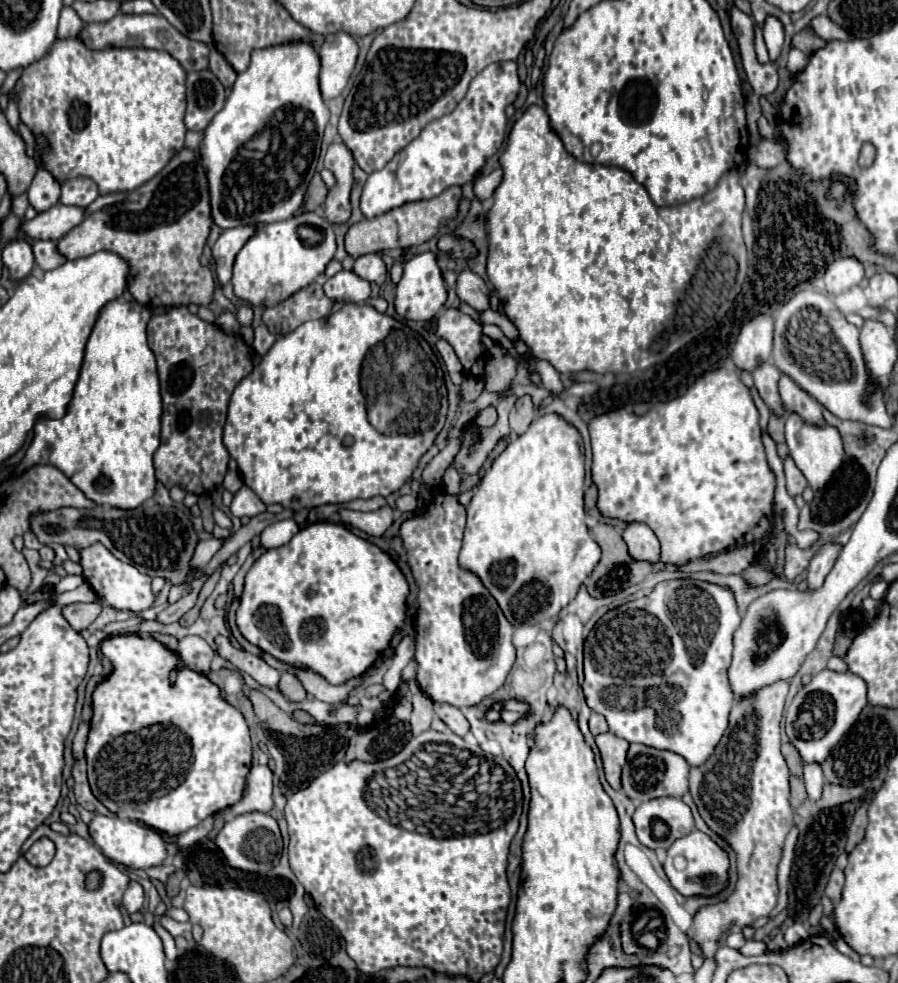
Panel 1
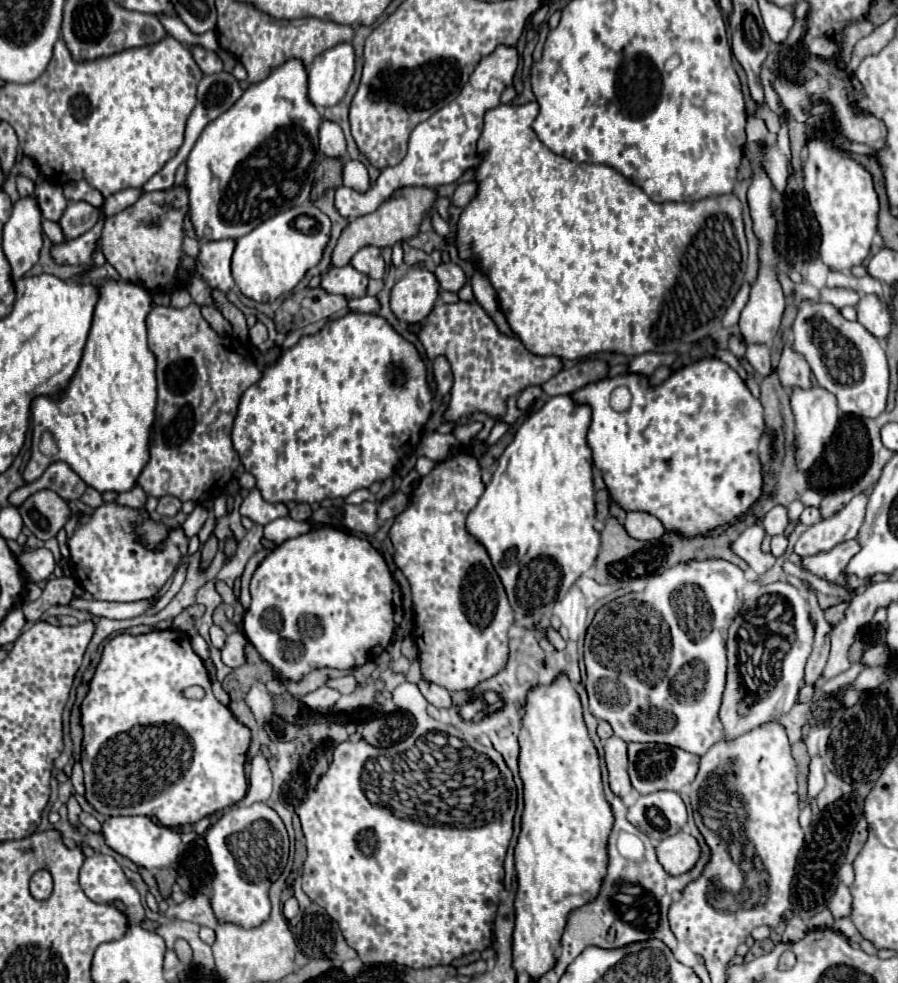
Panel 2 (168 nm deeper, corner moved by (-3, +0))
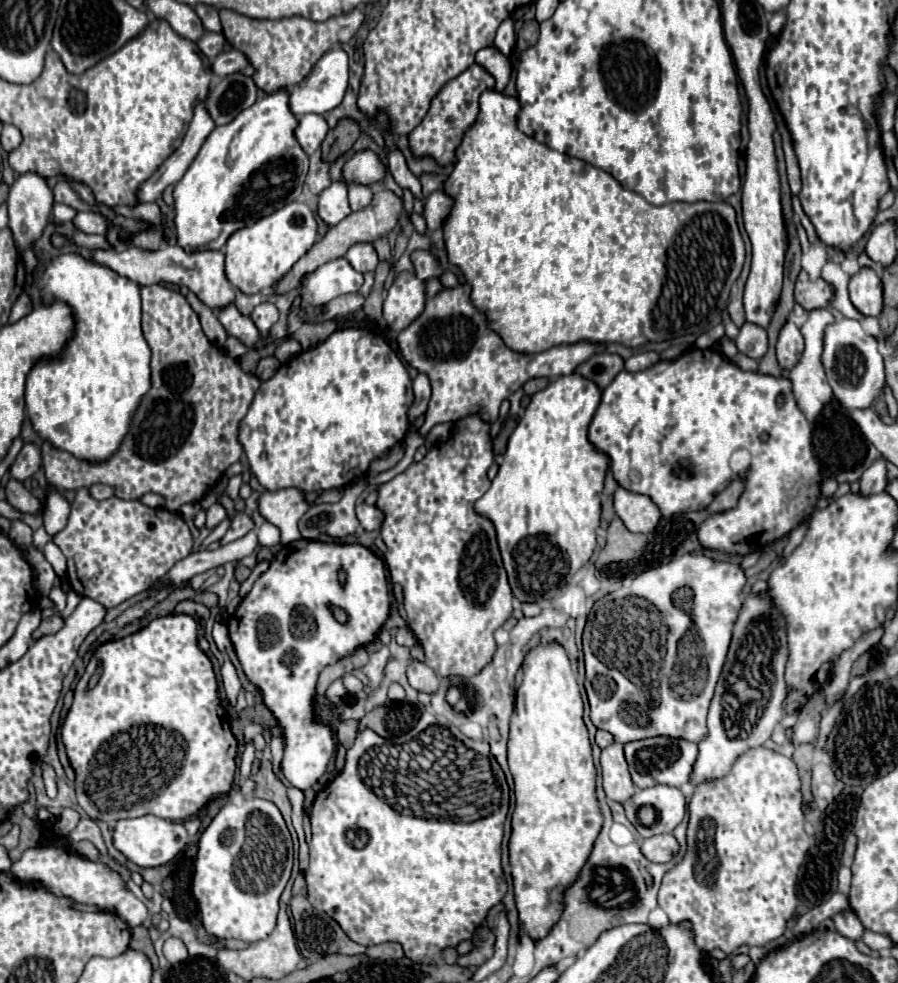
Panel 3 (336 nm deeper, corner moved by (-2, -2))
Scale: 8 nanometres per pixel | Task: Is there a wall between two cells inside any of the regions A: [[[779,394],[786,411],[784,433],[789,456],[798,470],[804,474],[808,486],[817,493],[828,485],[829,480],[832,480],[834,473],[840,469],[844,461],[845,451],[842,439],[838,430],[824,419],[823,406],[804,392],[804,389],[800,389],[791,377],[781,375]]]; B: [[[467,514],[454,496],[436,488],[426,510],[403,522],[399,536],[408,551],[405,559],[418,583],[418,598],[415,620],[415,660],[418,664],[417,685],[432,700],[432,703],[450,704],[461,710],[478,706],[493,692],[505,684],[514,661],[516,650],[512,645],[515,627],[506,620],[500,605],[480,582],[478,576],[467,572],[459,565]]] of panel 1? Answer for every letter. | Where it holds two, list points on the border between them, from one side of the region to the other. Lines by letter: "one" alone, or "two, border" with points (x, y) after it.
A: two, border (786, 414), (794, 412), (809, 424), (827, 424)
B: one

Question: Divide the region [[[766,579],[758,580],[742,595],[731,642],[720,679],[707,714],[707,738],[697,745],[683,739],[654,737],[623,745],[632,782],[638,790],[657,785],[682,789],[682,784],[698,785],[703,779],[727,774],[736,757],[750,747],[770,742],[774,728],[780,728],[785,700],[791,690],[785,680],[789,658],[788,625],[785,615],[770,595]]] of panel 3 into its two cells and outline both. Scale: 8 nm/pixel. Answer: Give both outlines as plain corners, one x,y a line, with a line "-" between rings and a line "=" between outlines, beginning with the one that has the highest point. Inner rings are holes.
763,578
752,586
750,592
748,588
742,595
724,667
707,714
707,738
697,745
699,756
690,786
698,785
703,779
727,774
736,757
750,747
770,743
766,740
770,740
776,726
780,728
785,700
791,690
785,680
789,658
788,625
769,590
768,582
=
654,737
645,738
623,745
632,782
638,790
657,785
682,789
682,784
690,785
694,764
698,760
699,748
695,742
683,739

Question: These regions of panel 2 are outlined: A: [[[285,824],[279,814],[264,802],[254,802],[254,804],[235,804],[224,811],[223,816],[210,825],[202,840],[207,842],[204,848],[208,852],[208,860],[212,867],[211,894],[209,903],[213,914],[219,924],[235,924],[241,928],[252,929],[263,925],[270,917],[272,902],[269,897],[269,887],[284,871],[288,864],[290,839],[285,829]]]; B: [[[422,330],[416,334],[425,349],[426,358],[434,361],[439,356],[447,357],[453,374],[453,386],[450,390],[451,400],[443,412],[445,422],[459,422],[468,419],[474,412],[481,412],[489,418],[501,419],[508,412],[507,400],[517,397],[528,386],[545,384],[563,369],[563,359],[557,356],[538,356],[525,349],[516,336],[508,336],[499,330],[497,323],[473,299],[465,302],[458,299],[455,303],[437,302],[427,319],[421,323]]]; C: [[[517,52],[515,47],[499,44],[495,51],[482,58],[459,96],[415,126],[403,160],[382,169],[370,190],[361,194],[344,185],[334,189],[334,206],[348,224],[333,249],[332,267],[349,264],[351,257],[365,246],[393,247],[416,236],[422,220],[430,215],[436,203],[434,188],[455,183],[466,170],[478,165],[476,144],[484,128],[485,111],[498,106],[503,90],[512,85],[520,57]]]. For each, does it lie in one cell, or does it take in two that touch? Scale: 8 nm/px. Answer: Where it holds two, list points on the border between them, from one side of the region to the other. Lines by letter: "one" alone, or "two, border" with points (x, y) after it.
A: one
B: one
C: two, border (433, 188), (431, 186), (417, 185), (399, 187), (374, 210), (348, 221)

